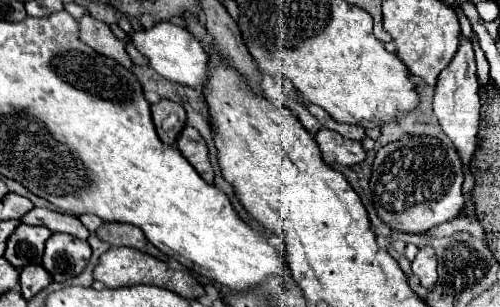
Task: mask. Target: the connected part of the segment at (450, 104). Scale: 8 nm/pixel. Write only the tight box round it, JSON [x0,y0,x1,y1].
[434,39,480,217]

